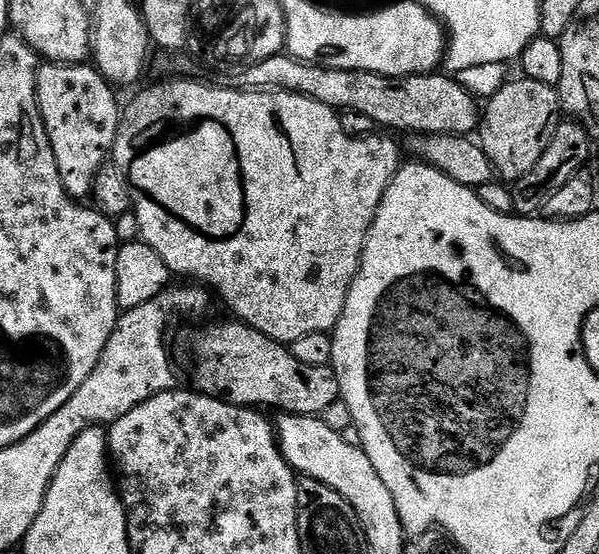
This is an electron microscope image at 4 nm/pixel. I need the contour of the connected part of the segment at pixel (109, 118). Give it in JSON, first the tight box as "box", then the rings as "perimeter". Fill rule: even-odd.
{"box":[35,63,121,203],"perimeter":[[[43,63],[40,64],[35,78],[41,119],[45,123],[53,155],[57,159],[61,183],[70,197],[74,197],[80,203],[86,202],[95,192],[95,177],[99,173],[99,168],[108,164],[115,148],[115,136],[121,120],[121,104],[119,105],[118,99],[115,98],[116,90],[110,81],[99,74],[98,69],[87,63],[73,65]]]}

